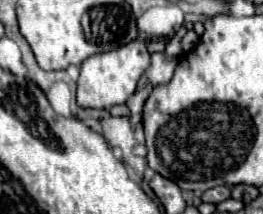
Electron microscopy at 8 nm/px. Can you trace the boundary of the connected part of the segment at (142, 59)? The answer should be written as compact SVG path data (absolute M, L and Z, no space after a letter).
M138 39L108 53L98 53L88 57L80 67L78 105L92 109L110 109L114 105L126 103L126 99L136 91L136 83L148 67L150 67L150 51L146 43Z

